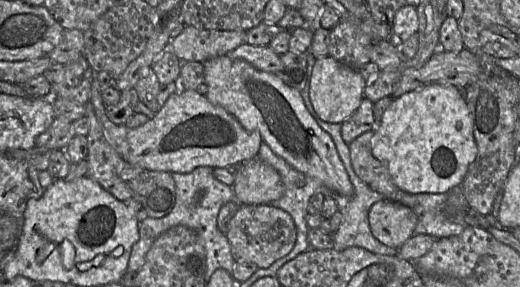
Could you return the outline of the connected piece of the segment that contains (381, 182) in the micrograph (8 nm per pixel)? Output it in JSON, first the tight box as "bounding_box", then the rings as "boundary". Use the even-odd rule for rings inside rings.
{"bounding_box":[350,130,415,207],"boundary":[[[375,130],[367,131],[350,144],[351,164],[357,176],[371,189],[386,199],[414,207],[415,194],[400,189],[392,180],[388,170],[373,155]]]}

